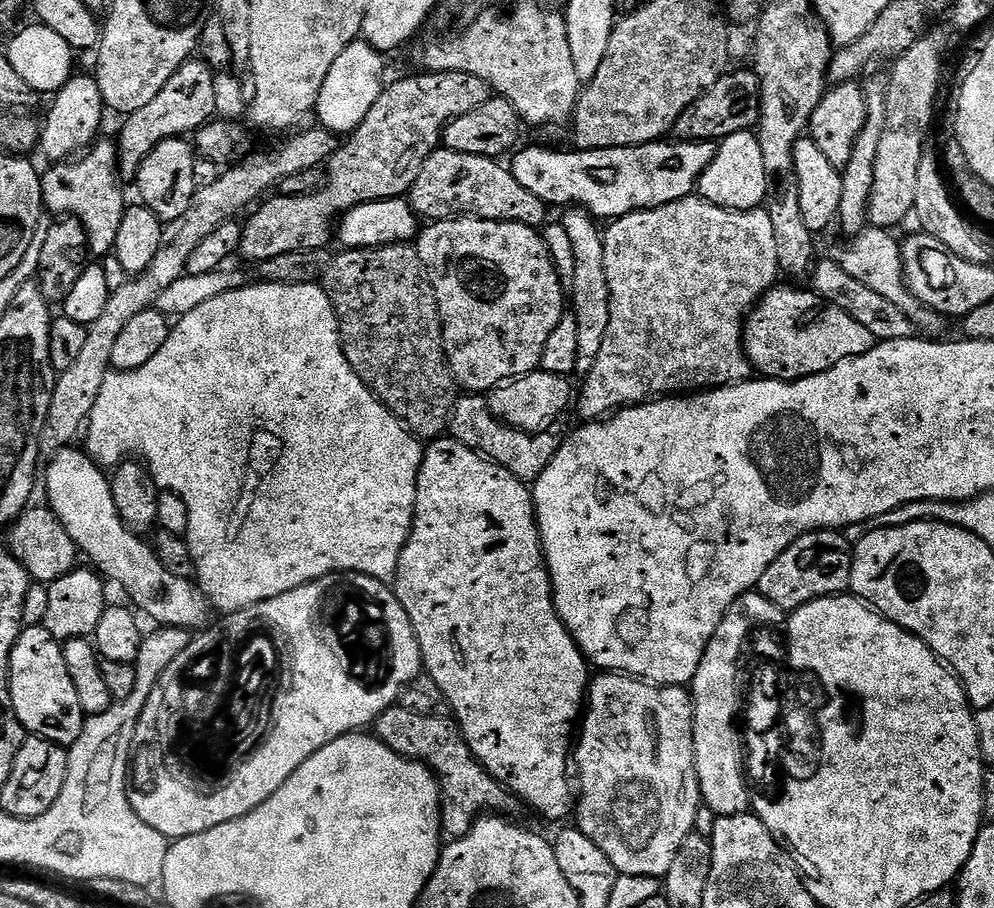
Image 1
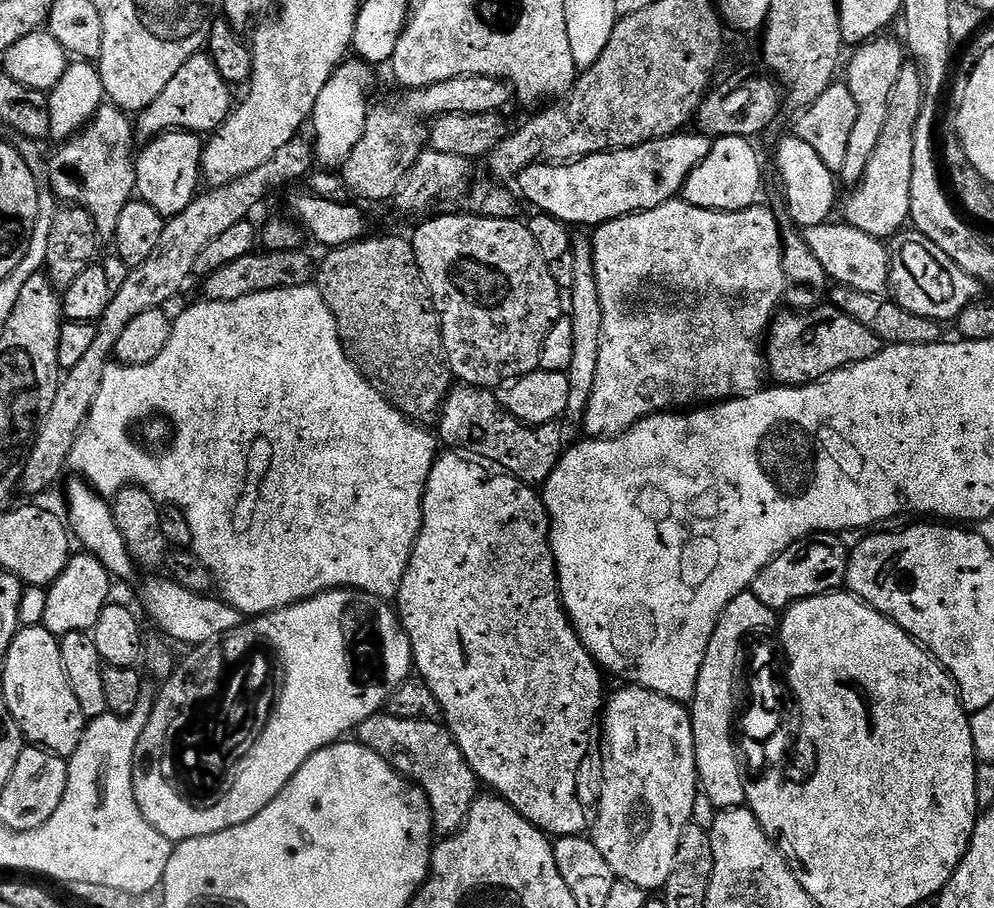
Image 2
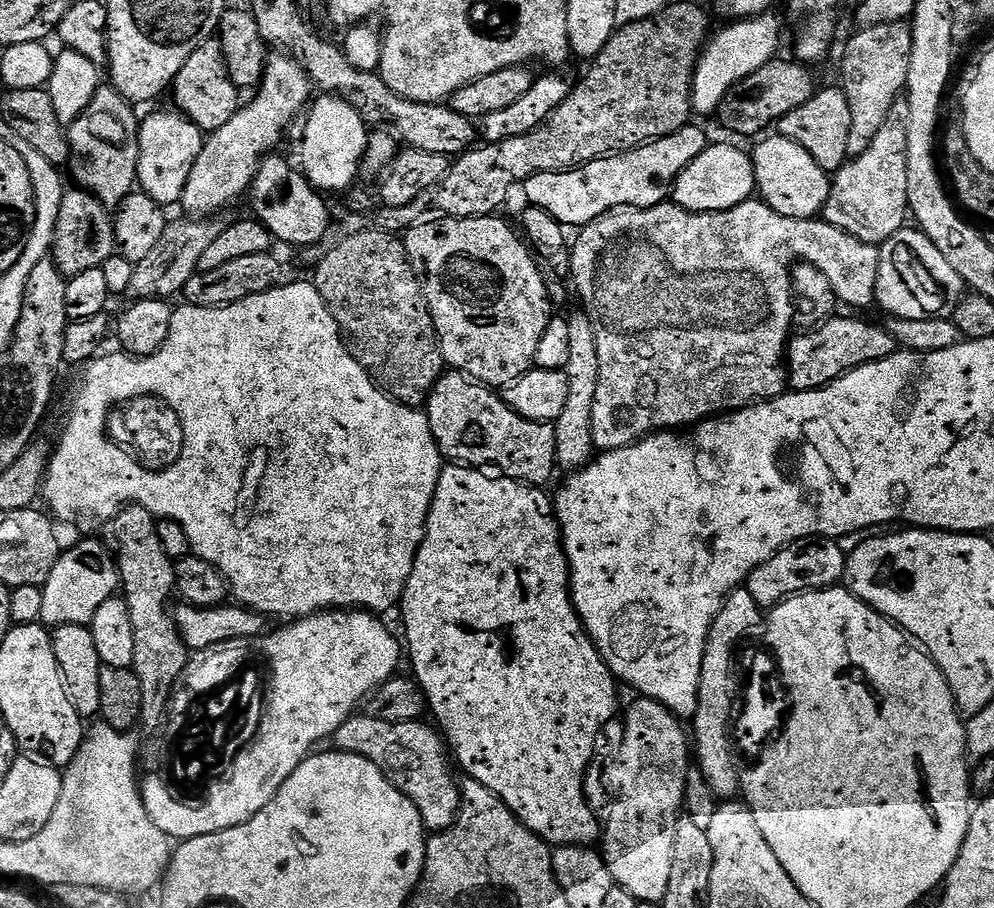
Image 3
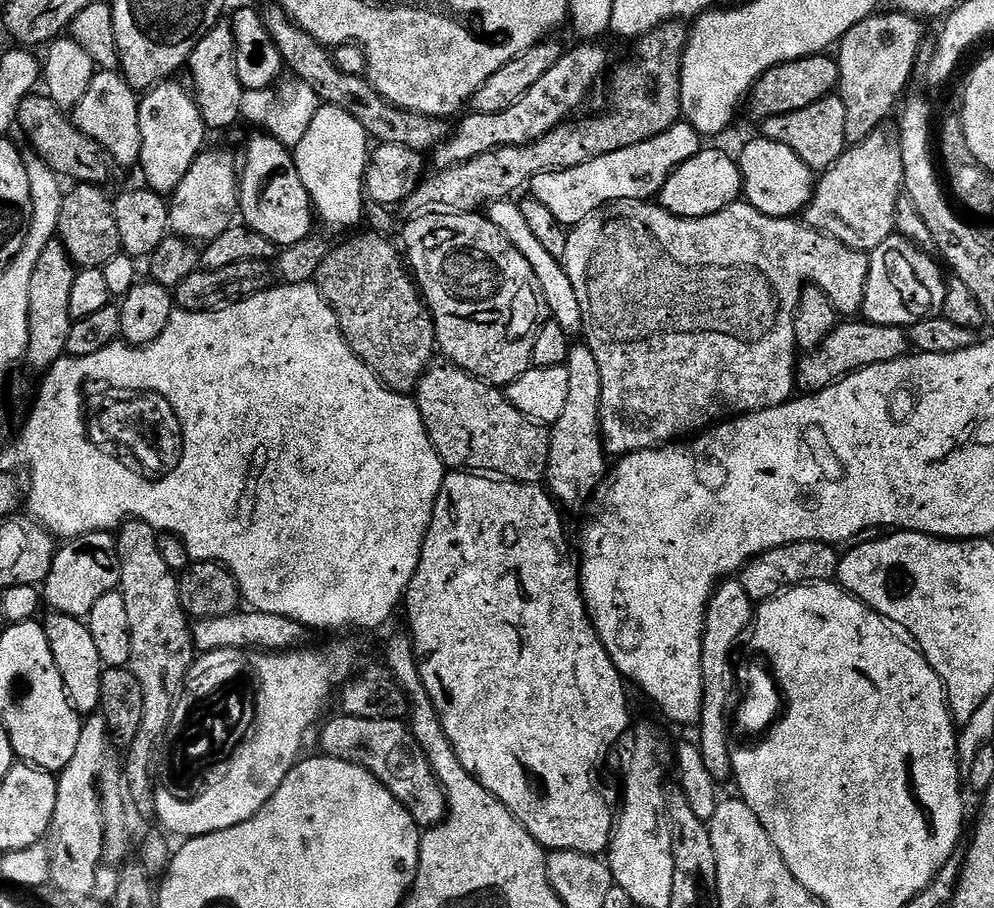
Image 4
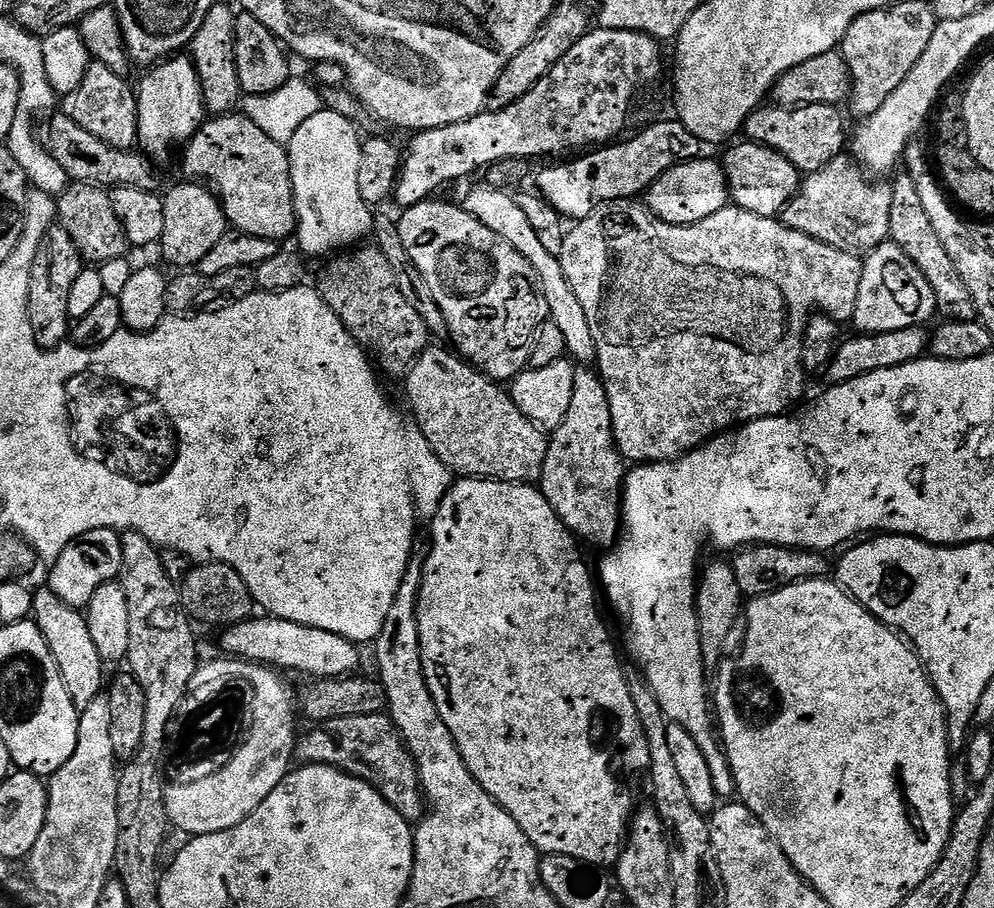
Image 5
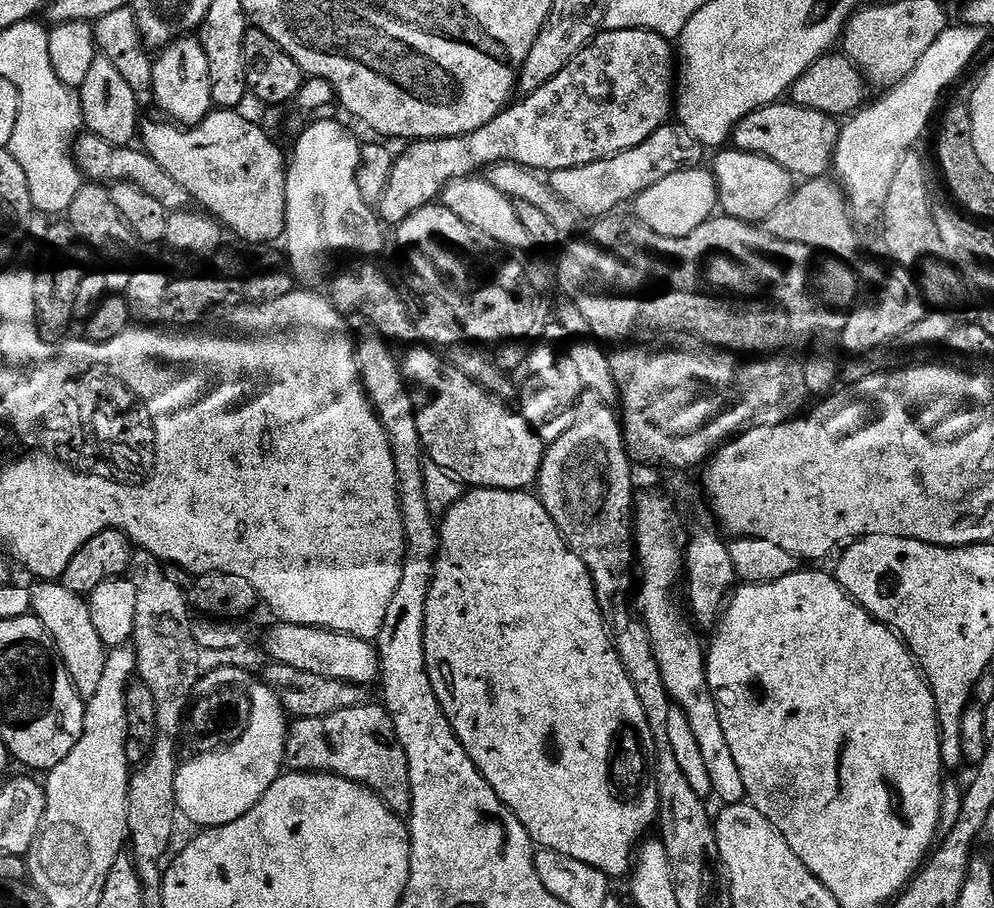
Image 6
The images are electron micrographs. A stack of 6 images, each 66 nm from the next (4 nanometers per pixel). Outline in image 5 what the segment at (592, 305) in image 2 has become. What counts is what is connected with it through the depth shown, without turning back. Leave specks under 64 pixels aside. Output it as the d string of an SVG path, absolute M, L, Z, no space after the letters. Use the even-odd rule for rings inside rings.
M577 367L570 410L566 410L566 418L562 418L560 425L551 433L546 462L538 481L539 490L573 536L583 543L585 540L608 550L615 545L622 531L625 475L626 461L616 447L610 398L606 394L604 380L595 367Z

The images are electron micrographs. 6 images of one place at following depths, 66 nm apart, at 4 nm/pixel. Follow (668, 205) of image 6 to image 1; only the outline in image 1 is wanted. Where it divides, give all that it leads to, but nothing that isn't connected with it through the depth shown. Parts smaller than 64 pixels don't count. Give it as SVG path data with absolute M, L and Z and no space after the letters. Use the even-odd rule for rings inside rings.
M755 131L730 134L730 138L719 141L716 157L702 174L698 185L698 195L701 200L709 200L719 208L731 208L734 212L749 212L752 208L763 205L766 194L766 166L762 162L762 146L758 142Z

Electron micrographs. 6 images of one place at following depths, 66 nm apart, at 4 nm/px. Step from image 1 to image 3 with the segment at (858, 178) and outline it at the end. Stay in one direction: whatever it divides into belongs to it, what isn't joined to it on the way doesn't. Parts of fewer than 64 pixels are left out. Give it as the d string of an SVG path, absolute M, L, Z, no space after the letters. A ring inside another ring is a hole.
M907 23L872 24L856 31L860 32L854 33L844 48L839 80L846 102L850 102L850 135L846 146L849 157L866 154L878 130L886 126L886 118L907 89L912 50L912 30Z

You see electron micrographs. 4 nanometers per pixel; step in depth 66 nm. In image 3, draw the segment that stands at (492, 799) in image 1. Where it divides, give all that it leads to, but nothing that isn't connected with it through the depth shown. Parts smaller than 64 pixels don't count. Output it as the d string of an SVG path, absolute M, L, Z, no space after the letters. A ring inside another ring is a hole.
M353 714L349 720L338 726L334 737L335 747L341 752L365 756L396 789L422 814L422 822L429 833L445 832L460 812L462 788L447 768L450 756L446 751L446 741L431 723L420 720L406 723L382 722L367 714Z

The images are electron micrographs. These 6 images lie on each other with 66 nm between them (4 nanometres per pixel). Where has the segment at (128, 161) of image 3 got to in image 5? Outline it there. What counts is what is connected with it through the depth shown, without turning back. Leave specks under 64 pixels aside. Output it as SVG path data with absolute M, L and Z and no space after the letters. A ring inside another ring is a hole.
M93 62L82 78L82 86L71 93L67 111L72 120L78 122L90 134L102 138L115 148L132 150L138 144L138 102L137 93L128 85L129 81L119 76L105 64Z

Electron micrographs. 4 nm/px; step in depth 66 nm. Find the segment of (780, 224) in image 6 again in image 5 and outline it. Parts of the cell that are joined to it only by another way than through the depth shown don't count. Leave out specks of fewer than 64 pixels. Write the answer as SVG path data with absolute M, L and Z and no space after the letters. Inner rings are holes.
M842 154L826 162L822 170L803 177L795 198L783 210L784 225L838 250L871 252L889 239L892 197L891 183L875 184L871 179L875 180L851 155Z

